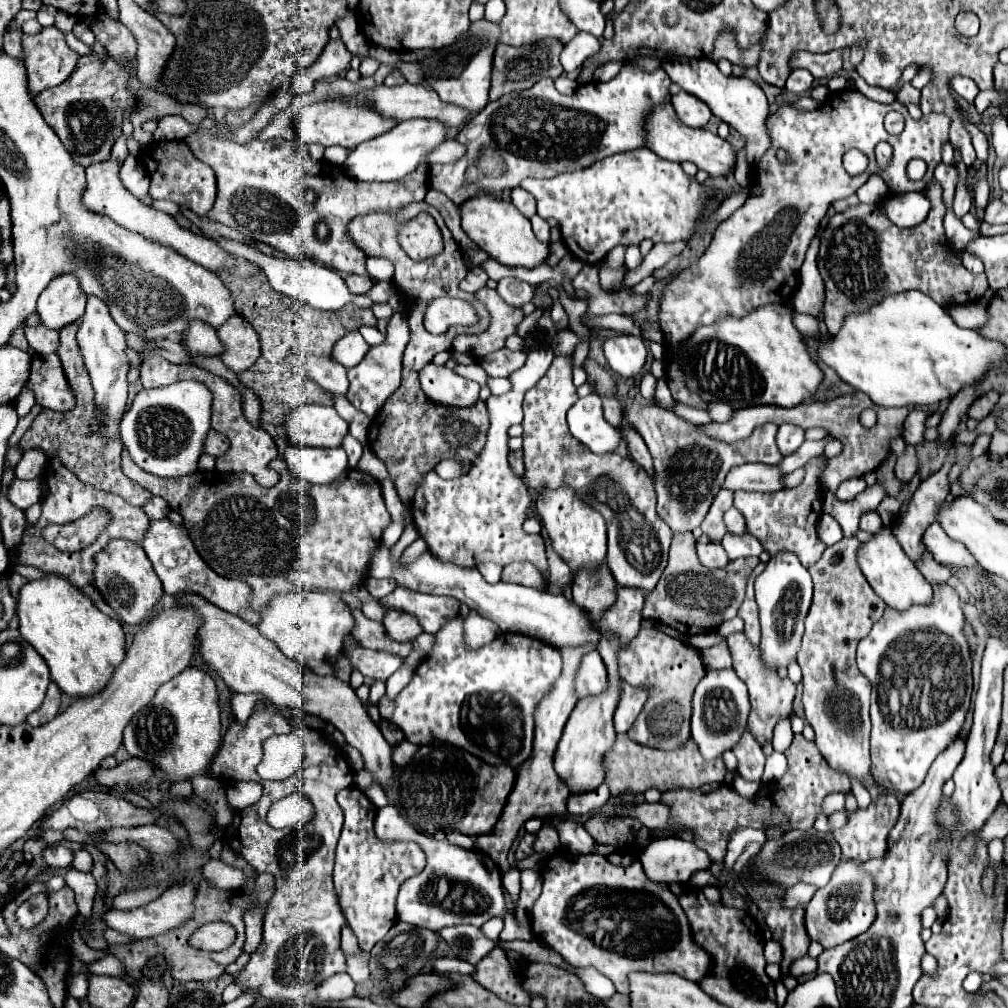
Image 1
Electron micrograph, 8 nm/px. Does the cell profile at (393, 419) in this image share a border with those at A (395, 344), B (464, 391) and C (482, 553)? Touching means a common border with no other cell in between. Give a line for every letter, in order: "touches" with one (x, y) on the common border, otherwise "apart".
A: touches (389, 395)
B: touches (436, 403)
C: touches (486, 438)

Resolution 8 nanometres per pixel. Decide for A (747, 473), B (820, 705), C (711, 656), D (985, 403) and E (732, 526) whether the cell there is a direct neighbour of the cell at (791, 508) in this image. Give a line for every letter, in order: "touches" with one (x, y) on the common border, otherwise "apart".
A: touches (758, 491)
B: touches (818, 558)
C: apart
D: apart
E: touches (743, 516)

